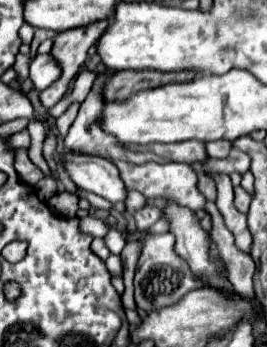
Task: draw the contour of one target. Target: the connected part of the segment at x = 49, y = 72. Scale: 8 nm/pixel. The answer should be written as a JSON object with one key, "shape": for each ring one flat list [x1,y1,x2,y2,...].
{"shape":[[38,54,30,64,30,80,34,82,36,90,46,90,60,78,60,74,62,70,50,54]]}

